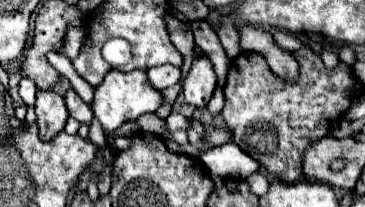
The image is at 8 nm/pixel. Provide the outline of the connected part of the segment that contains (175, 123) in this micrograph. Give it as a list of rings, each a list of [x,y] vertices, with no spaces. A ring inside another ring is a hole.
[[[173,112],[173,114],[167,117],[167,126],[169,126],[169,130],[187,130],[189,128],[189,122],[187,122],[185,116]]]

